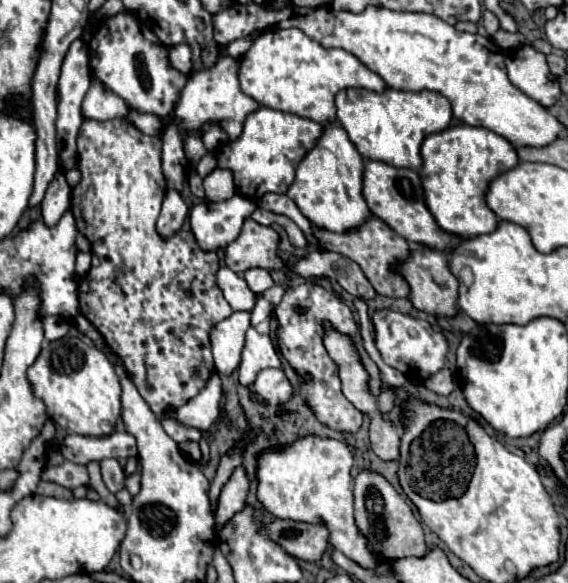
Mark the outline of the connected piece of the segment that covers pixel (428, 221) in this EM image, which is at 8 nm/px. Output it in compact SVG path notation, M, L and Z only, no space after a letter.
M368 159L364 163L364 201L368 203L372 215L386 221L406 241L428 245L432 249L442 251L442 249L450 249L452 241L456 239L438 229L438 223L434 221L434 217L424 205L424 191L420 185L418 171L414 169L398 169L388 163Z

